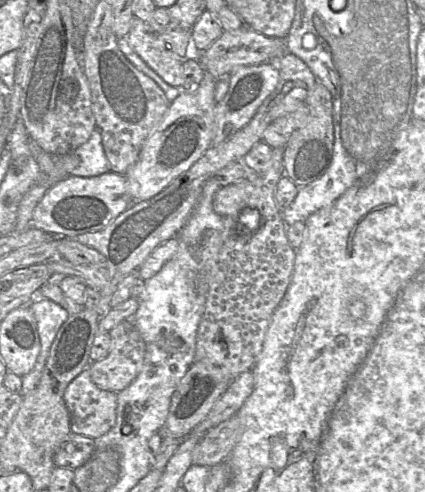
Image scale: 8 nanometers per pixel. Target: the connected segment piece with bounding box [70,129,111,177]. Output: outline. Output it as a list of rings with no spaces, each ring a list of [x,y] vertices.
[[[95,129],[88,140],[72,153],[80,158],[80,163],[72,170],[71,175],[93,177],[111,171],[98,129]]]

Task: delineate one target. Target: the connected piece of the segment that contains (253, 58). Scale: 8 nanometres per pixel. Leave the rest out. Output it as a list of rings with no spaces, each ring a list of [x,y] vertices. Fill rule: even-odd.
[[[243,26],[237,31],[224,31],[209,48],[201,53],[200,64],[216,80],[228,75],[241,66],[273,63],[285,53],[285,38],[273,38]]]

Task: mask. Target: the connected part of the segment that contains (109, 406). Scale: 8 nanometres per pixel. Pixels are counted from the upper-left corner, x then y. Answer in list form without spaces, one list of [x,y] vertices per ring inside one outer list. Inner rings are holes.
[[[89,368],[70,382],[63,398],[72,432],[95,439],[115,424],[117,393],[98,387],[90,378]]]

